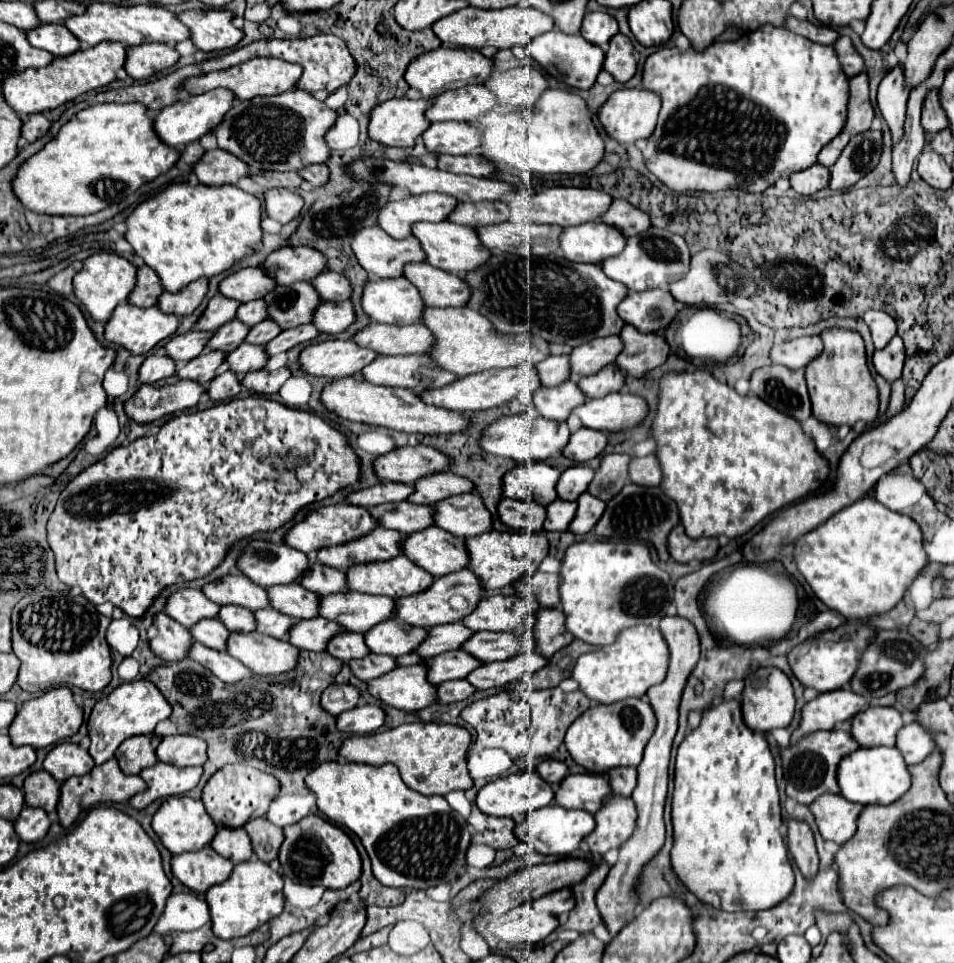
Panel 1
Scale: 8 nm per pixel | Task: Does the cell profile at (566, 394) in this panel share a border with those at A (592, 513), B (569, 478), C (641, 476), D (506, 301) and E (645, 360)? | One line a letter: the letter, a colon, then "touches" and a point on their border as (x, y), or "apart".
A: apart
B: apart
C: apart
D: apart
E: apart

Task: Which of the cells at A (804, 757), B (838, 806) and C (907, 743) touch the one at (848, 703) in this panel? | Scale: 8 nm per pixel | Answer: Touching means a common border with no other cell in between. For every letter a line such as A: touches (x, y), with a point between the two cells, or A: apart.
A: touches (811, 732)
B: apart
C: apart

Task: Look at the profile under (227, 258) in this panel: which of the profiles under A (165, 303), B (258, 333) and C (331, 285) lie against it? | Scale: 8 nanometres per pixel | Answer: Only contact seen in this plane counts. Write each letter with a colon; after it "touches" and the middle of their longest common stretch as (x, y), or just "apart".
A: touches (187, 285)
B: apart
C: apart

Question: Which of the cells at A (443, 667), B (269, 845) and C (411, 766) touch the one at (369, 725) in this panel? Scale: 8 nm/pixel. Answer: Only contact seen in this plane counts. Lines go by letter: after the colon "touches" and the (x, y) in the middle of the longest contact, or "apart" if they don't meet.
A: apart
B: apart
C: touches (364, 734)

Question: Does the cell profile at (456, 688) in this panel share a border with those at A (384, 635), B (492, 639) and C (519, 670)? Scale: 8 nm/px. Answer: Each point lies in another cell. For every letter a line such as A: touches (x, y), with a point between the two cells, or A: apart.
A: apart
B: apart
C: touches (471, 683)

